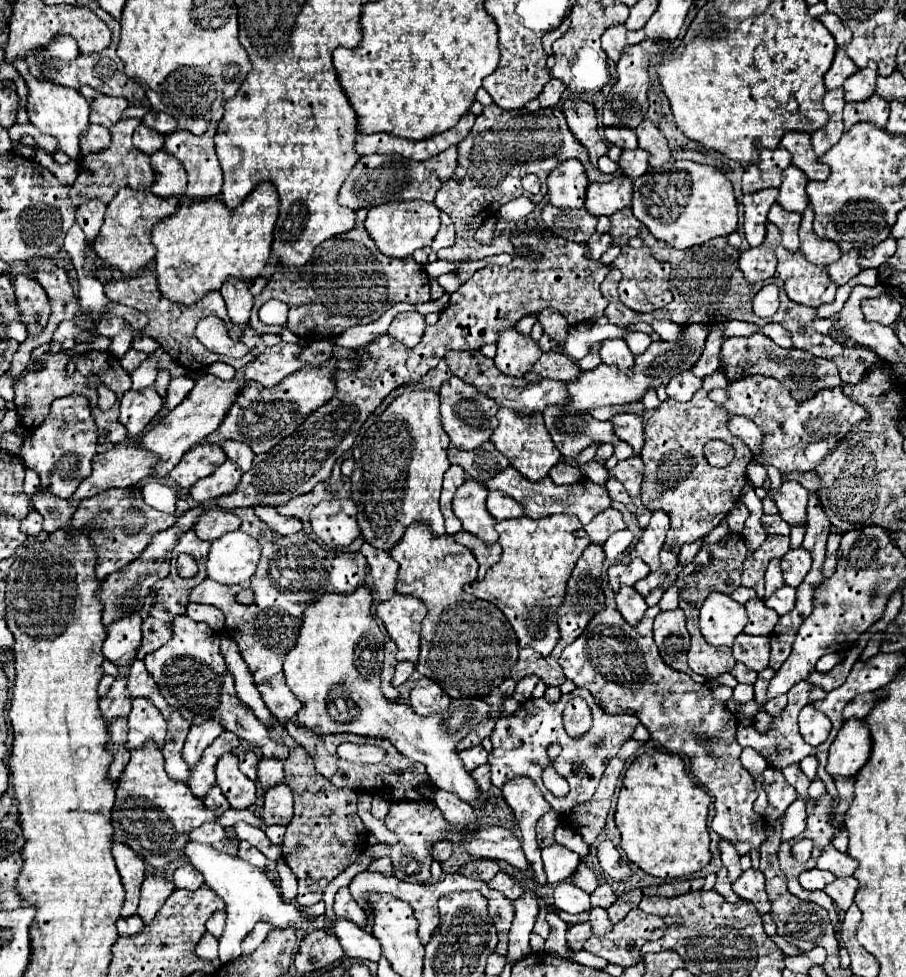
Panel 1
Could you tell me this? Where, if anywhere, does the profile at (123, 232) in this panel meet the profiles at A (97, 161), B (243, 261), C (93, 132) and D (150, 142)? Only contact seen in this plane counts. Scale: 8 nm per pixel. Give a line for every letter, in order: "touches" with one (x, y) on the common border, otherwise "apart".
A: touches (127, 187)
B: touches (153, 228)
C: apart
D: apart

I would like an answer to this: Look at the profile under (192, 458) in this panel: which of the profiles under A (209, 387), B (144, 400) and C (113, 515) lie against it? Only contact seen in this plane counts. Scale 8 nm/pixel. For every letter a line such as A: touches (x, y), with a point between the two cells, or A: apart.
A: touches (184, 453)
B: apart
C: apart

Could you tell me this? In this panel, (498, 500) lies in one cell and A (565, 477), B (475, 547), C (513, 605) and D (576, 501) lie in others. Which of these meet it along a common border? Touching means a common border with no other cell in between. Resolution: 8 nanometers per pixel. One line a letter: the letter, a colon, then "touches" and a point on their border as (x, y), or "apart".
A: apart
B: apart
C: touches (510, 518)
D: touches (510, 497)

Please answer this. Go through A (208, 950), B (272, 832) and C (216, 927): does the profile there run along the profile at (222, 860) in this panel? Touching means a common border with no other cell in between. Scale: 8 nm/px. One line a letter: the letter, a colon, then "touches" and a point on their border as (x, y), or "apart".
A: touches (218, 948)
B: apart
C: touches (224, 923)

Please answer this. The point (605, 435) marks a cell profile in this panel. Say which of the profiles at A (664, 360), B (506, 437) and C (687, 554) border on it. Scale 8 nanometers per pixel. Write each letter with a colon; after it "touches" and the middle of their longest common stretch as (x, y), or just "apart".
A: touches (576, 409)
B: touches (550, 435)
C: apart

